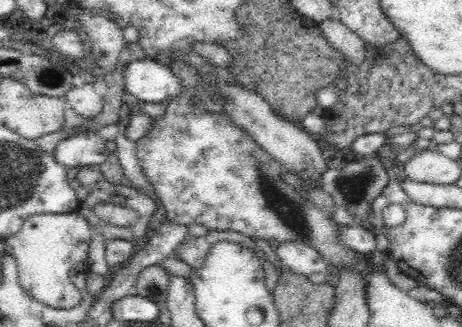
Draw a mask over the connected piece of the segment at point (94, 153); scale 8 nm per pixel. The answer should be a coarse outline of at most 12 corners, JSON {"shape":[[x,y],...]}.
{"shape":[[97,132],[62,138],[60,165],[99,167],[110,153]]}

